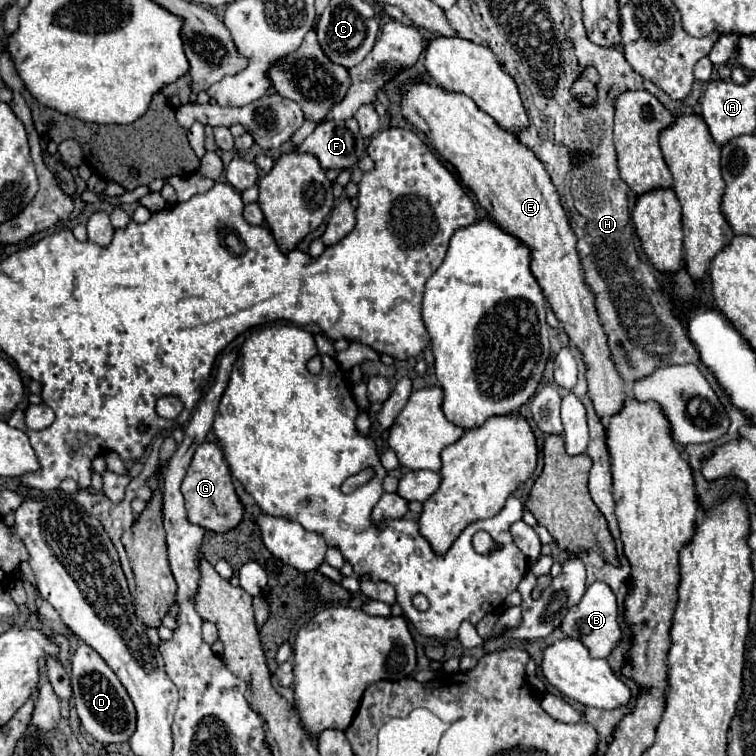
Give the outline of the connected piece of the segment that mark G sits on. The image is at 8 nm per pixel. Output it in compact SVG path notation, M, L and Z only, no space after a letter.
M201 443L193 455L193 461L187 469L187 475L183 479L181 491L185 495L185 507L187 517L195 525L201 525L203 529L213 529L215 533L225 533L239 525L243 519L243 505L237 499L233 479L229 465L225 463L223 451L217 447L217 443Z

